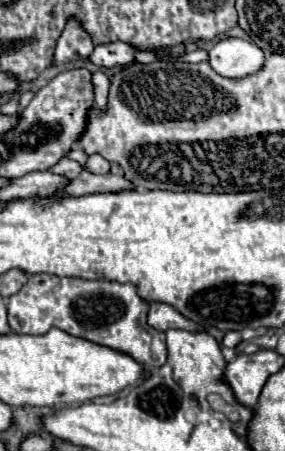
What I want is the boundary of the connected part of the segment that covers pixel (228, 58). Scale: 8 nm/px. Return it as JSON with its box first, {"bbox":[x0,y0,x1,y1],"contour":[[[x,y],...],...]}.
{"bbox":[208,38,264,78],"contour":[[[224,38],[208,50],[210,66],[228,78],[244,78],[262,68],[264,52],[242,38]]]}

